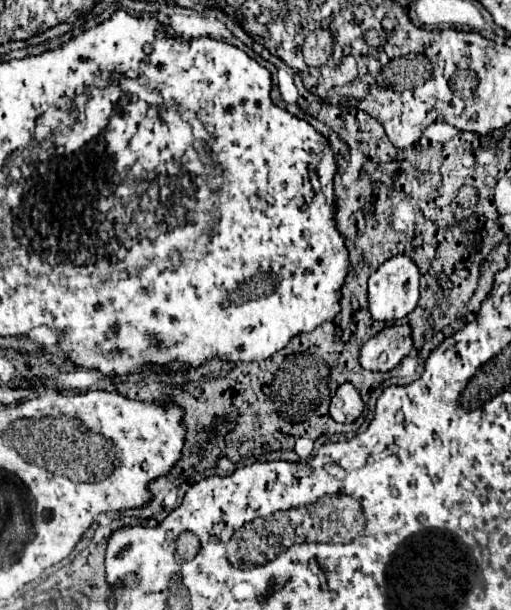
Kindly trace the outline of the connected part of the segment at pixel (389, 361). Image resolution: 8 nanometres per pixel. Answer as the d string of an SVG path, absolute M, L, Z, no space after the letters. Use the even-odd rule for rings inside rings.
M389 325L361 347L361 365L369 371L391 371L413 349L409 325Z

